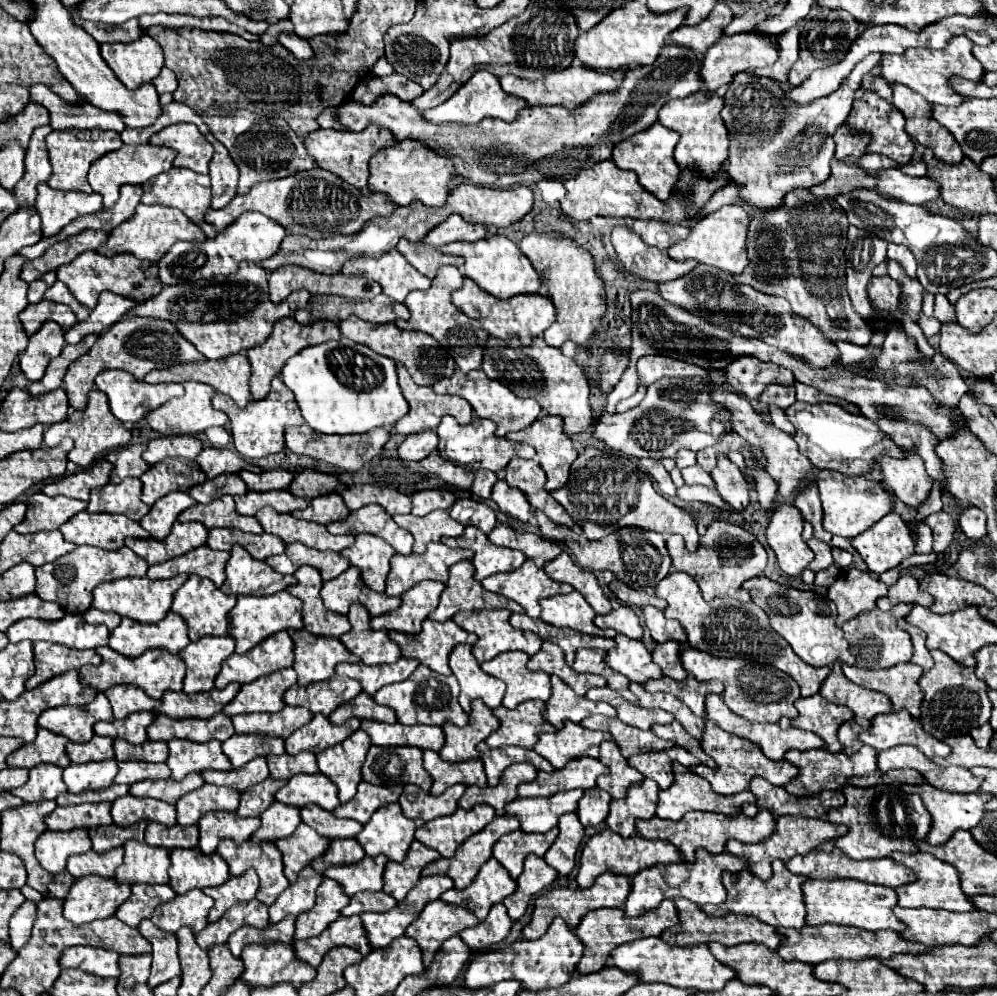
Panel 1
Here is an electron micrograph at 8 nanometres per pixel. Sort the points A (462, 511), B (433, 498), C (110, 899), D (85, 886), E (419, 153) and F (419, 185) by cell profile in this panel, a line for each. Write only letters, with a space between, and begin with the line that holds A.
A
B
C D
E F

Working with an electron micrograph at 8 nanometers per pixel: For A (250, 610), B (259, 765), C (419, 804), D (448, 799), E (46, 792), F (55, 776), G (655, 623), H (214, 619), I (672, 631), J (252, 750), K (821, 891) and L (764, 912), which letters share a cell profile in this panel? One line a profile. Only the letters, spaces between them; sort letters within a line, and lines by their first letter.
A
B
C D
E F
G I
H
J
K
L

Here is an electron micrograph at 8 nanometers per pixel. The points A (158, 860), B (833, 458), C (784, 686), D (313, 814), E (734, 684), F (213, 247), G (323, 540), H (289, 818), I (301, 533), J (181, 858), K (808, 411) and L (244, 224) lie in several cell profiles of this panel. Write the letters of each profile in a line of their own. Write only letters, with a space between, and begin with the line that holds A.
A
B K
C E
D
F L
G I
H
J

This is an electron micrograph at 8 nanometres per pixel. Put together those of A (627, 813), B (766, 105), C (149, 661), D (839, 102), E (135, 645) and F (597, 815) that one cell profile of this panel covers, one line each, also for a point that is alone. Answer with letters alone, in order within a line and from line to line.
A
B D
C
E
F

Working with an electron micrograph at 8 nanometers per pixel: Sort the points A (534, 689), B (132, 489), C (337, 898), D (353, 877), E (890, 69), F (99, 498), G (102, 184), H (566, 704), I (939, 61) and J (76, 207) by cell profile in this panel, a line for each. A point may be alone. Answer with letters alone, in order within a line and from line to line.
A
B F
C
D
E I
G
H
J

